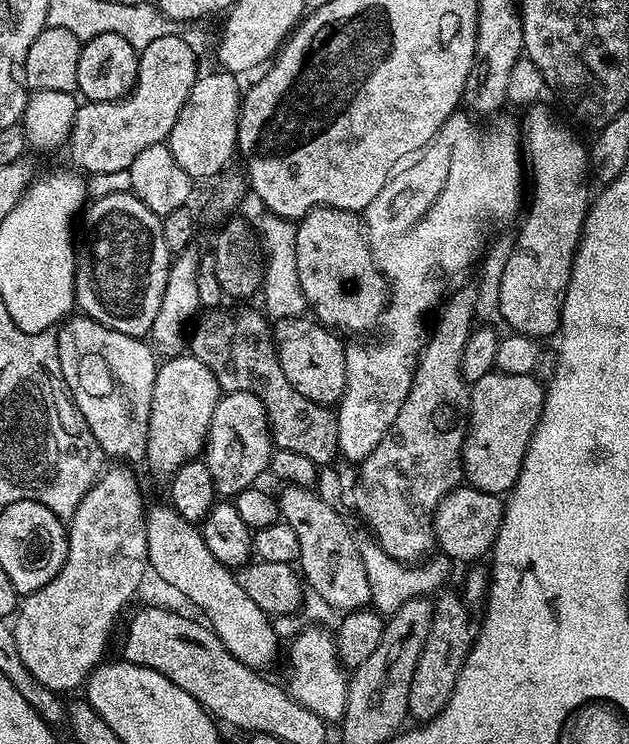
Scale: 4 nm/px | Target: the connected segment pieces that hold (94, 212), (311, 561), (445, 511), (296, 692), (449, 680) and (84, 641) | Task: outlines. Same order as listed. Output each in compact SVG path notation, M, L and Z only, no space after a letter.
M119 192L118 194L106 194L106 198L101 200L92 200L91 203L87 205L86 211L82 216L82 224L84 220L84 245L81 243L78 248L78 259L76 262L76 304L78 305L79 311L85 316L89 316L91 320L96 320L102 326L106 326L110 330L118 330L118 334L126 334L127 336L139 336L141 338L147 337L151 333L152 327L154 326L154 317L158 315L158 306L162 306L162 294L166 290L166 278L168 277L168 265L170 263L170 253L166 242L162 238L162 226L160 225L161 217L156 216L152 211L147 208L147 206L142 203L142 201L137 197L132 195L131 192Z
M289 483L278 492L280 520L288 523L297 535L299 571L311 591L341 613L354 612L357 608L371 605L370 578L363 565L357 537L352 537L346 521L335 508L326 506L311 487Z
M459 486L453 489L452 492L446 493L446 495L442 498L440 504L437 506L435 512L431 515L431 526L433 530L433 534L435 536L435 547L439 549L441 553L444 553L451 559L453 562L459 562L459 560L472 560L468 562L476 562L479 556L487 557L489 553L492 551L492 543L496 540L496 534L500 529L500 523L502 522L502 518L504 517L504 500L501 499L500 496L495 496L494 494L490 494L489 492L483 492L482 490L478 490L477 488L473 488L471 486Z
M327 627L304 628L293 636L288 648L288 693L325 722L340 722L344 717L347 702L349 673L340 663L336 653L335 635Z
M441 591L433 603L433 620L426 634L421 654L414 668L413 682L410 684L408 716L416 722L433 720L450 702L450 694L458 682L468 650L474 639L473 629L468 629L470 610L459 595Z
M128 466L105 467L94 486L78 502L78 510L70 517L68 529L68 553L62 570L42 590L27 593L19 601L14 616L12 633L22 654L26 670L51 692L65 694L87 681L96 665L105 659L108 635L120 616L120 611L132 600L140 588L144 572L149 571L146 546L146 503L140 493L140 484Z

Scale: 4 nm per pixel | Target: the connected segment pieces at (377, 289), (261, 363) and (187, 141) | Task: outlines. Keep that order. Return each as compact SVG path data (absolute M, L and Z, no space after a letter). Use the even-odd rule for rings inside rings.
M311 208L296 228L298 282L311 315L340 334L377 327L388 306L390 284L374 262L361 217L337 208Z
M236 302L233 308L205 311L190 328L191 356L210 366L210 374L218 378L218 386L224 392L249 392L260 399L268 415L272 443L277 449L305 455L317 466L331 465L340 450L335 411L318 402L310 402L310 398L302 398L302 394L290 386L276 357L275 343L264 337L270 332L269 321L248 316L252 312L250 304Z
M217 70L197 75L194 86L174 122L174 130L170 130L167 146L170 154L174 154L174 162L186 170L193 181L208 180L211 176L219 177L224 167L237 155L236 135L238 134L238 118L242 87L231 72Z

